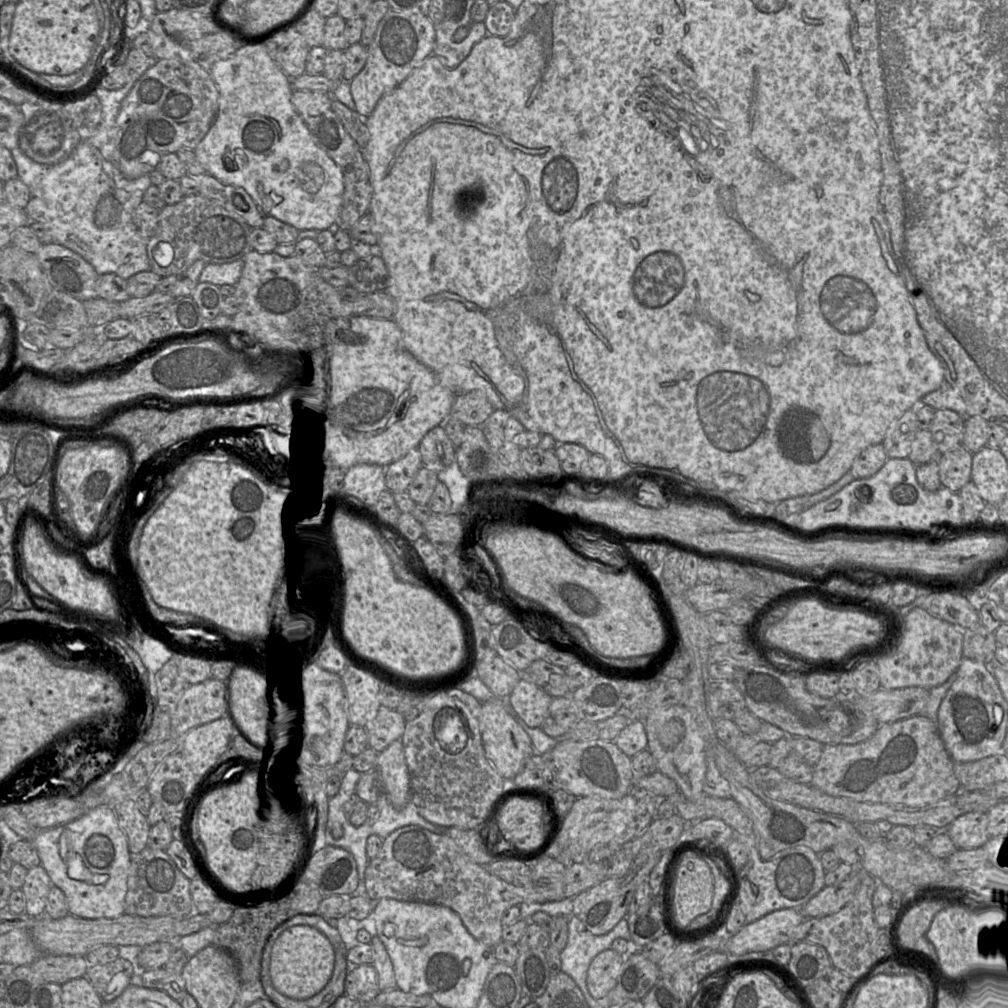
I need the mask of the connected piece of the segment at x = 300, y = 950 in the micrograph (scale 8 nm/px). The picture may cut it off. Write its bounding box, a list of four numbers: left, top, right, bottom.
[269,925,335,1000]

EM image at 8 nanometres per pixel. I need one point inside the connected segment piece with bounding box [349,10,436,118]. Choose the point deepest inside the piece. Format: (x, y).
(402, 41)

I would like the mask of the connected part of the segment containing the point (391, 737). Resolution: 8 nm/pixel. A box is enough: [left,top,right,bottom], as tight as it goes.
[364,707,406,753]

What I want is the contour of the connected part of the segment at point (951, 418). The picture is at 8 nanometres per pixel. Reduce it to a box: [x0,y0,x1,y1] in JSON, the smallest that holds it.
[929,409,965,454]

